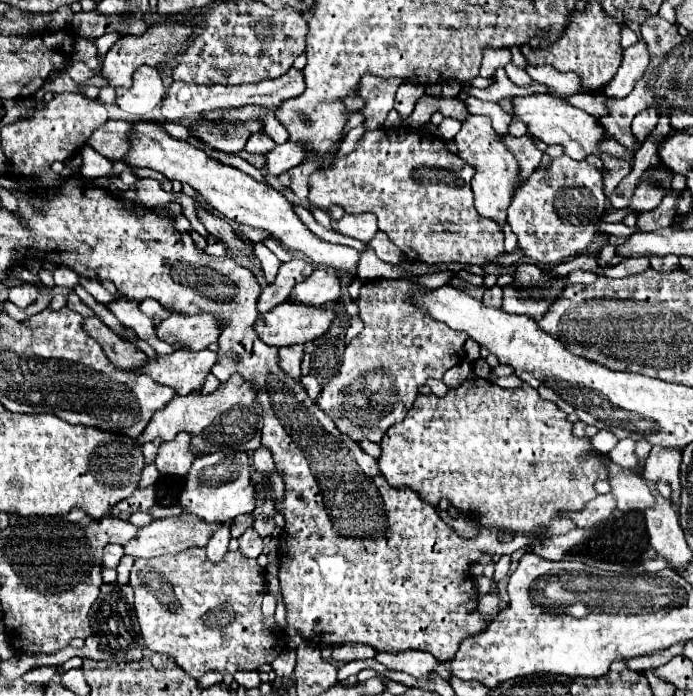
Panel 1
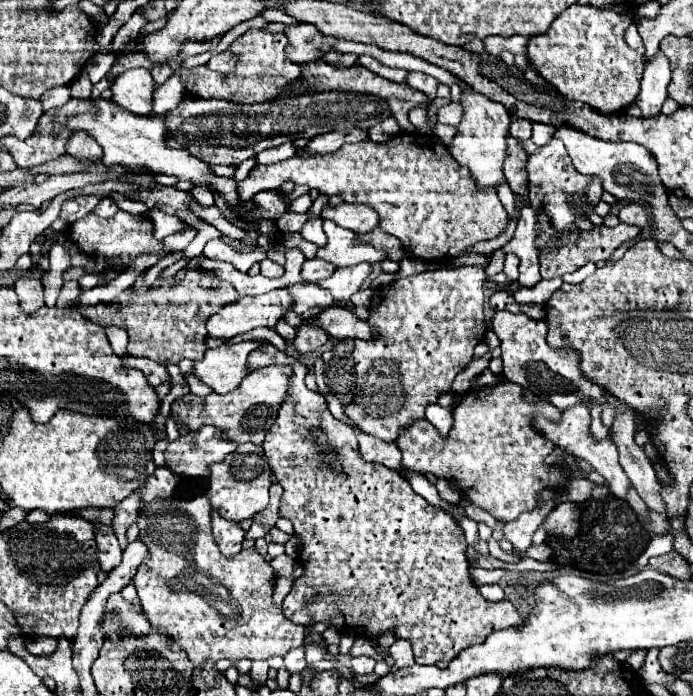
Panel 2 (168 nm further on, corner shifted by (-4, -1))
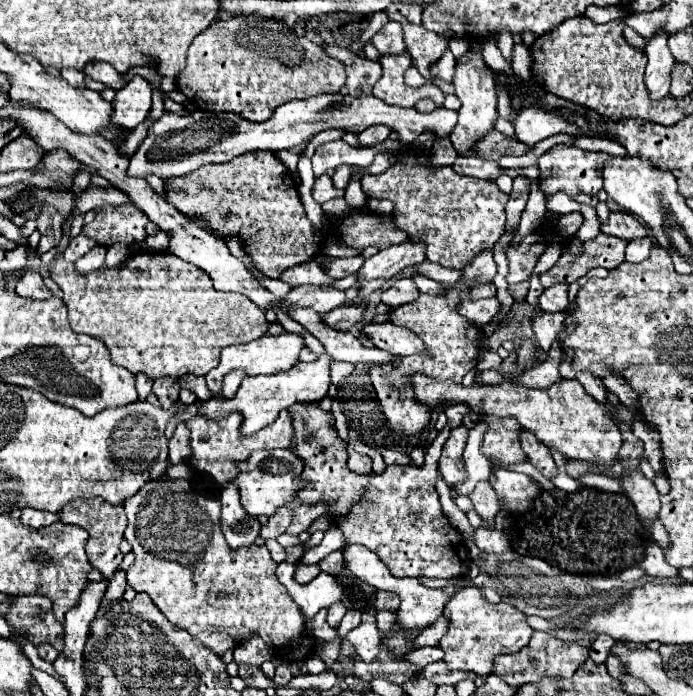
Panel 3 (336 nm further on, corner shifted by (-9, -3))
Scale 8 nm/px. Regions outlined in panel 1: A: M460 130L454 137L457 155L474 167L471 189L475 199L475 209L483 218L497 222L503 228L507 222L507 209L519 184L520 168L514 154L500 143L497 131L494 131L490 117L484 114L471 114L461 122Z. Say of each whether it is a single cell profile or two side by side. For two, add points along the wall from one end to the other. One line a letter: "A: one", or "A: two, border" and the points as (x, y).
A: one

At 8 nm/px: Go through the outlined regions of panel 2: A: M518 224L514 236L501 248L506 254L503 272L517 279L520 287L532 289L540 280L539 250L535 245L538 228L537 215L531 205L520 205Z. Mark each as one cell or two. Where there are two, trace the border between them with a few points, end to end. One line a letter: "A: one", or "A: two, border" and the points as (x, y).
A: two, border (506, 253), (512, 252), (519, 260), (517, 279)

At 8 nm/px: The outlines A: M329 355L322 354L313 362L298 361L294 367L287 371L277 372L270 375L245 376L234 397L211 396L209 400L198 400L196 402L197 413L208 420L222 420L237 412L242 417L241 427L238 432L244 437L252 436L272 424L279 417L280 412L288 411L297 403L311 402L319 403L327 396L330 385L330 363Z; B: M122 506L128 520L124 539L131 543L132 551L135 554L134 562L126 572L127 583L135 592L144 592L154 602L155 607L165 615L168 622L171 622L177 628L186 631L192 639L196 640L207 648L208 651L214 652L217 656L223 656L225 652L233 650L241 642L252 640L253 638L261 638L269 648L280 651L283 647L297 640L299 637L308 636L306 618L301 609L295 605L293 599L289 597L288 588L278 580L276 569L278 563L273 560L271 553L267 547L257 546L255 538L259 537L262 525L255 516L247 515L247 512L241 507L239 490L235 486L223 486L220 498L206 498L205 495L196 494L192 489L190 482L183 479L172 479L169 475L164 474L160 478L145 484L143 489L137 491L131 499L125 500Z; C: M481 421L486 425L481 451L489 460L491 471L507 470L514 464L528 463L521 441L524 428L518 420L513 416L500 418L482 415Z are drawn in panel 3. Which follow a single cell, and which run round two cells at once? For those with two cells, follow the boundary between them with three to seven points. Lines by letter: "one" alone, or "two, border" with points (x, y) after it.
A: one
B: two, border (219, 498), (219, 527), (226, 543), (234, 548), (248, 546), (253, 543)
C: one

